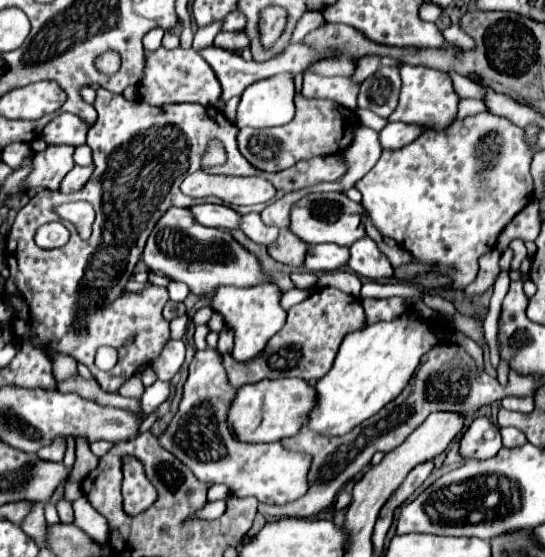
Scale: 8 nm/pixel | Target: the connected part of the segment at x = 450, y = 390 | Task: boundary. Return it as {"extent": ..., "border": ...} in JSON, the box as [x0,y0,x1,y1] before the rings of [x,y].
{"extent":[259,344,503,518],"border":[[[439,344],[435,348],[441,348],[441,358],[423,358],[423,366],[415,370],[411,382],[407,384],[407,390],[395,398],[395,402],[389,402],[375,414],[375,418],[367,418],[367,422],[361,422],[351,432],[343,436],[323,436],[319,432],[303,430],[297,436],[285,438],[283,446],[291,450],[307,450],[307,454],[313,456],[313,466],[309,474],[311,490],[299,498],[299,502],[291,502],[287,506],[259,506],[261,514],[269,514],[275,518],[309,518],[323,508],[333,504],[335,494],[343,488],[347,480],[351,480],[357,472],[361,472],[373,458],[375,452],[391,452],[395,450],[415,428],[419,428],[425,418],[431,412],[457,412],[463,416],[473,416],[479,408],[491,406],[493,402],[501,400],[503,388],[499,382],[487,374],[483,366],[477,366],[477,362],[459,346],[451,344]]]}

